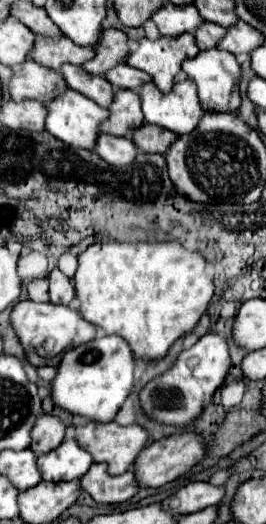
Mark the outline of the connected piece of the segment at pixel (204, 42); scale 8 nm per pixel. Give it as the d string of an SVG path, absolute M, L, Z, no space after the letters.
M202 23L196 31L196 41L198 41L198 47L204 51L204 49L212 49L218 45L220 37L224 37L226 33L226 27L220 27L216 23Z

